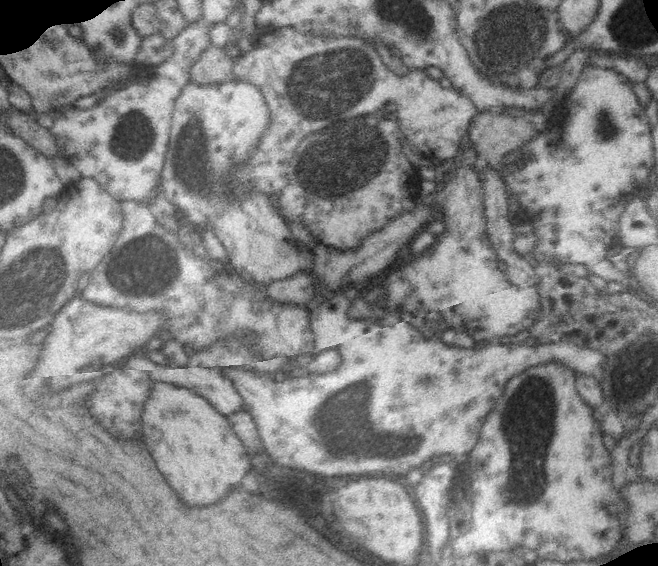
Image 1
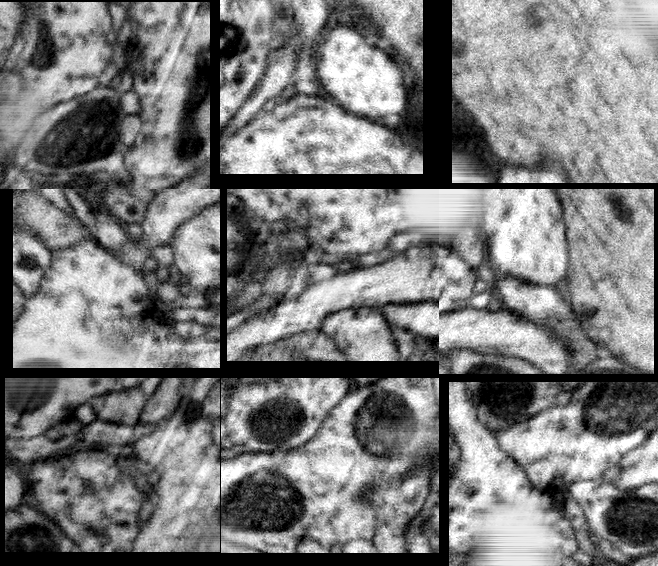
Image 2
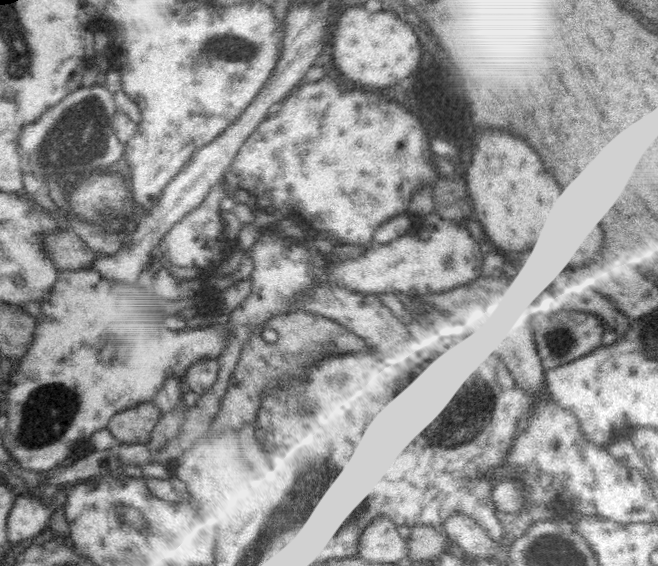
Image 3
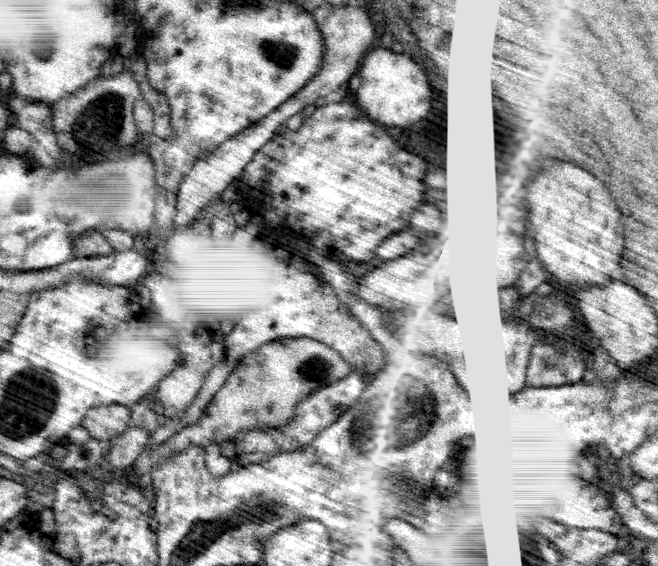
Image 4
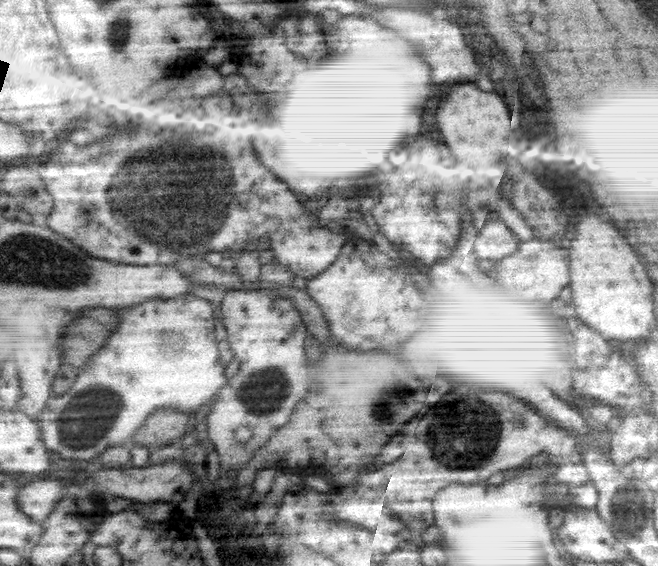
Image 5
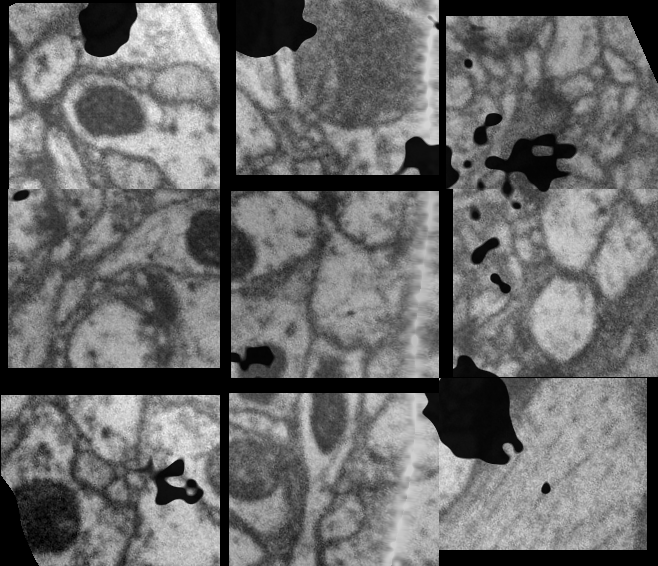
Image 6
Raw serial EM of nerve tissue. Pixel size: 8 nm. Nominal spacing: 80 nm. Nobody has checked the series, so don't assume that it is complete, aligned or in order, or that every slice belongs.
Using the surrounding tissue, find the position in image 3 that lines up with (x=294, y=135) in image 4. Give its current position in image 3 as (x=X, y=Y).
(x=281, y=125)

